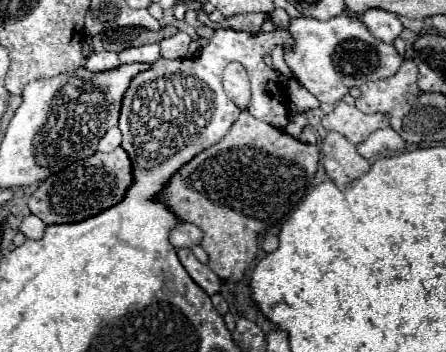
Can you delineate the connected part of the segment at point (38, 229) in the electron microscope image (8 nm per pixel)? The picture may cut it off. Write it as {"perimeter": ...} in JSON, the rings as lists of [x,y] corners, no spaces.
{"perimeter":[[[30,214],[30,224],[20,224],[20,232],[30,240],[40,240],[44,234],[44,228],[46,228],[44,222],[40,222],[40,218],[32,214]]]}

